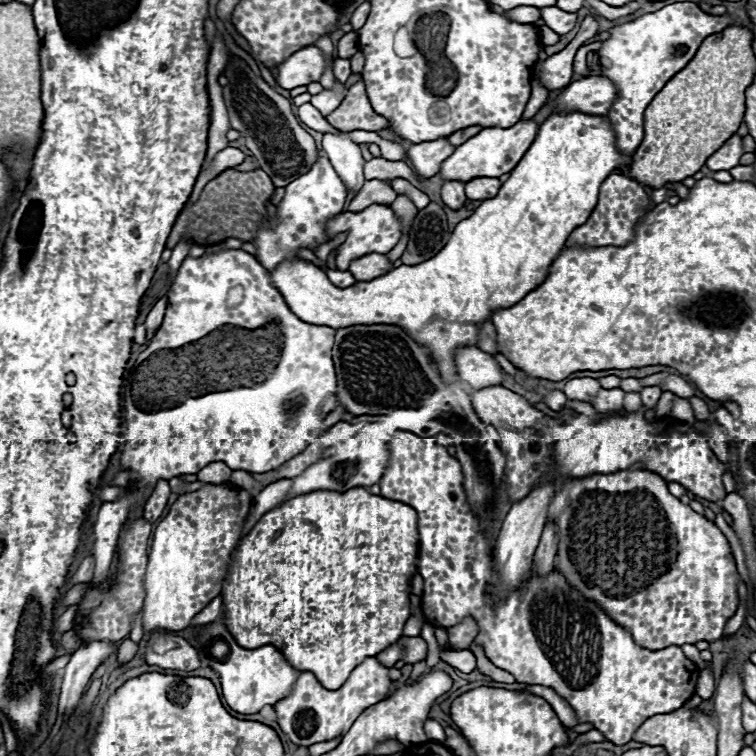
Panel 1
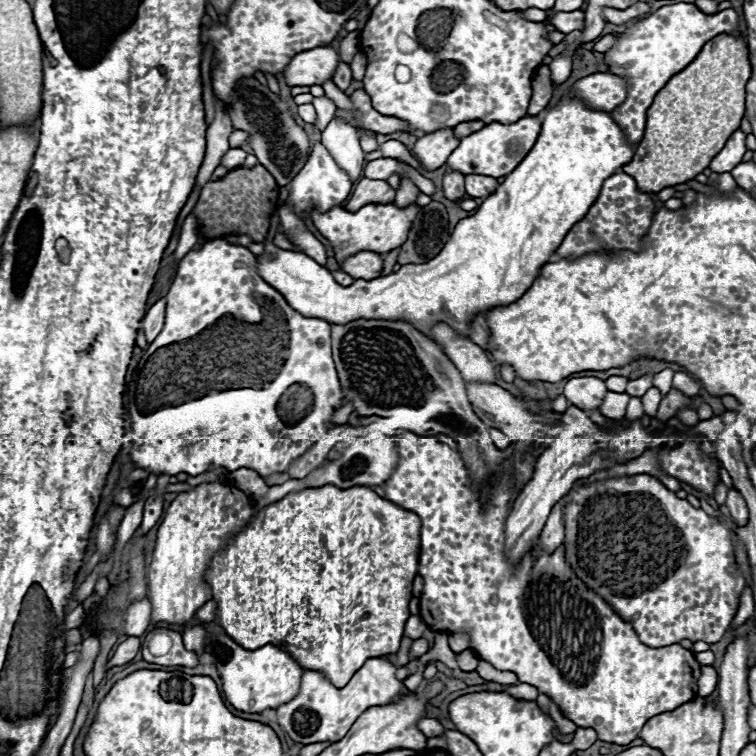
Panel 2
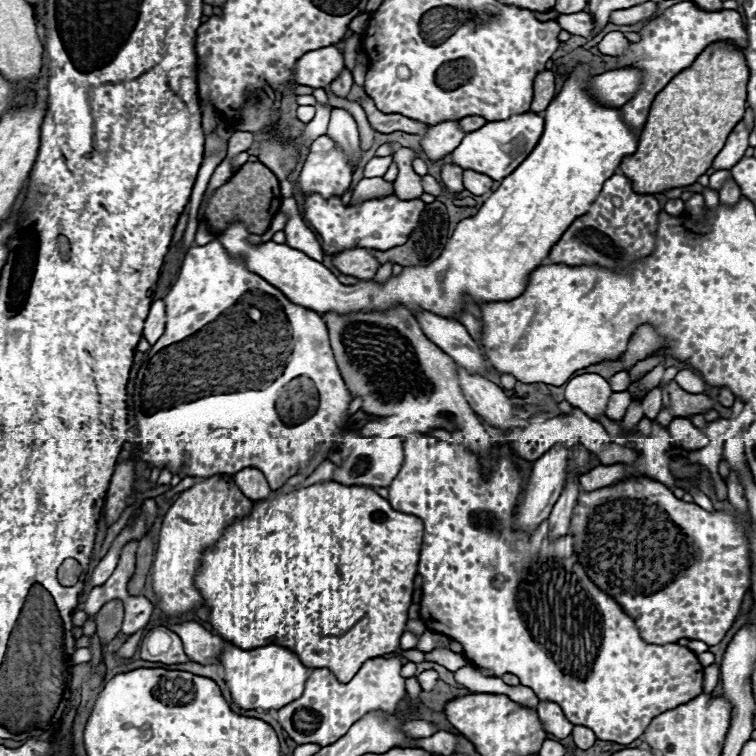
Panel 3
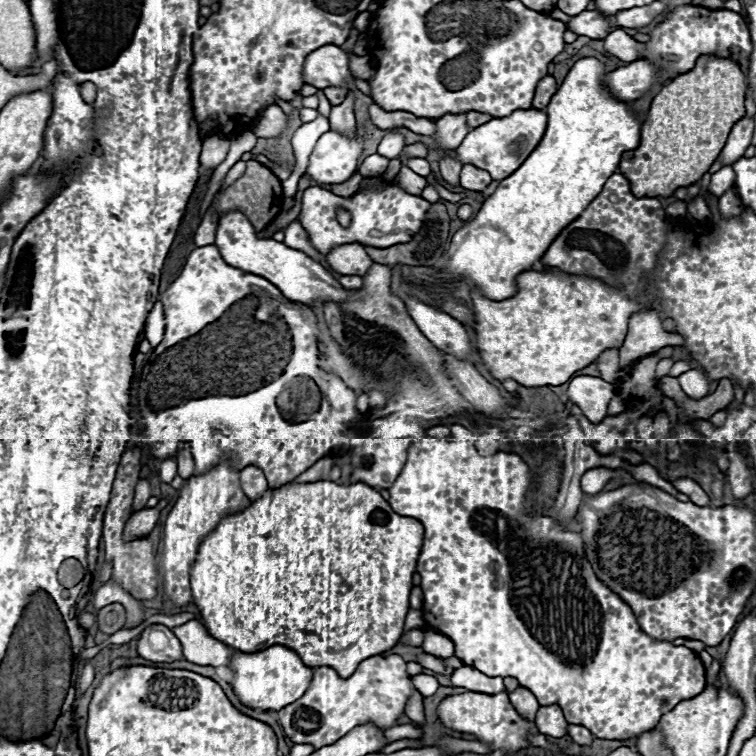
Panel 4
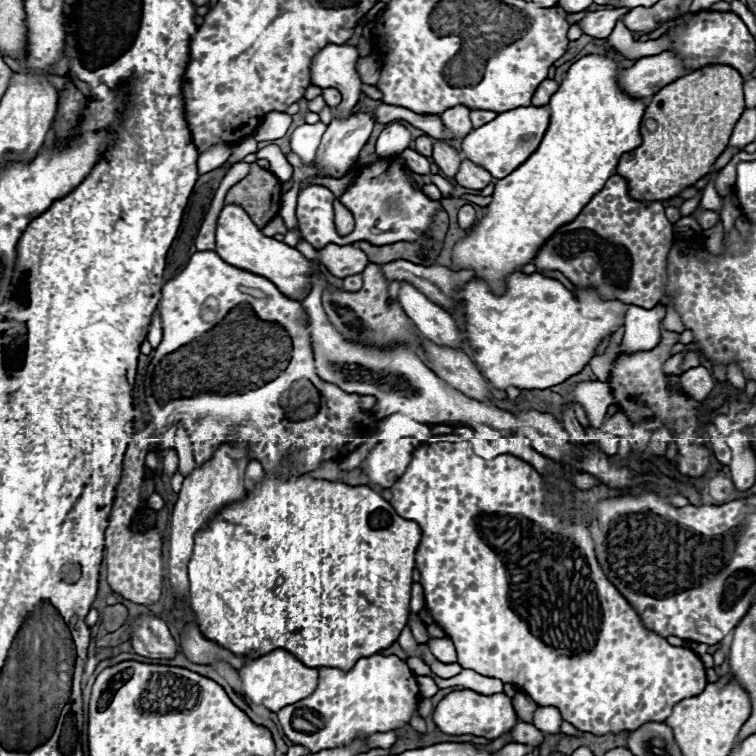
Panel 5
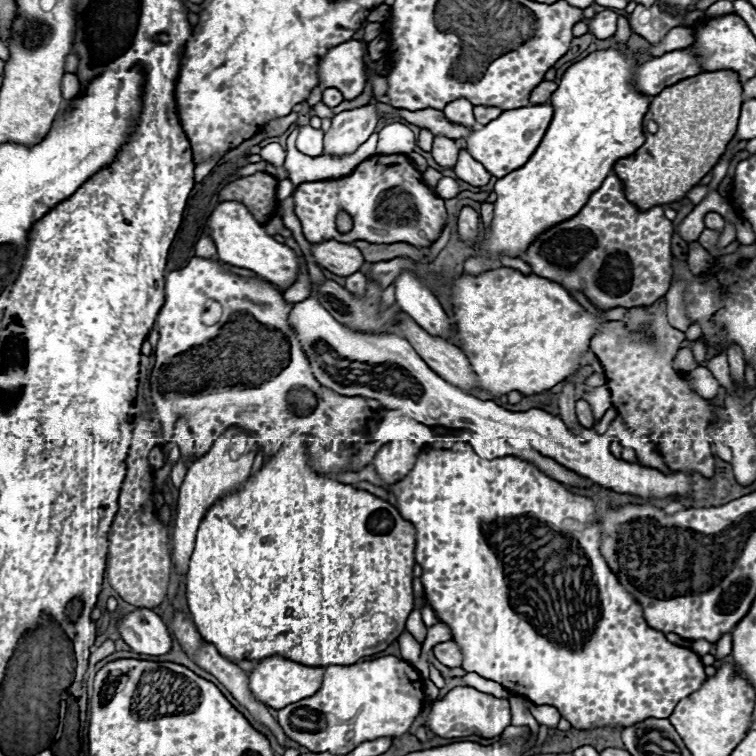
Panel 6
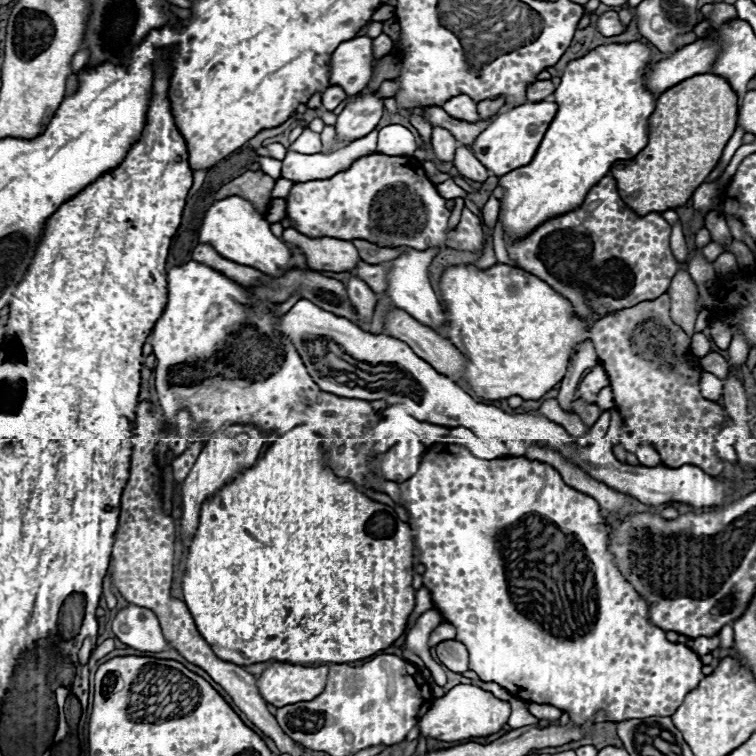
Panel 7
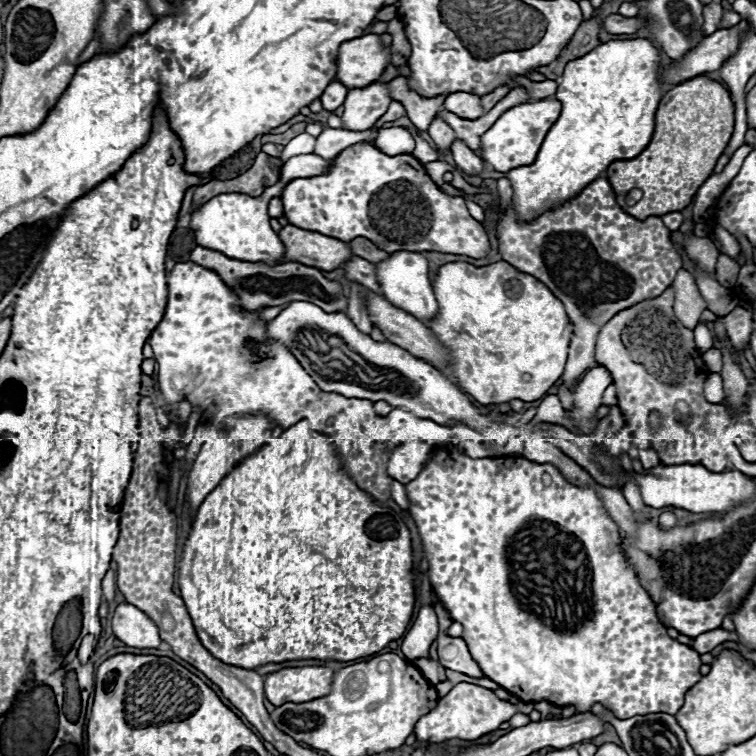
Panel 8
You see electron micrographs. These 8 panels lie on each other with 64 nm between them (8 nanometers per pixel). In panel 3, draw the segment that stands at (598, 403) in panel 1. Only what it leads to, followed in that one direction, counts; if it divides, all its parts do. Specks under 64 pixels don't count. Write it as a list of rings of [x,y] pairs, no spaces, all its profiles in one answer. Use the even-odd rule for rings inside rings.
[[[614,392],[610,396],[610,400],[608,400],[608,406],[606,406],[606,412],[604,414],[610,420],[622,420],[630,402],[632,402],[632,396],[628,392]]]

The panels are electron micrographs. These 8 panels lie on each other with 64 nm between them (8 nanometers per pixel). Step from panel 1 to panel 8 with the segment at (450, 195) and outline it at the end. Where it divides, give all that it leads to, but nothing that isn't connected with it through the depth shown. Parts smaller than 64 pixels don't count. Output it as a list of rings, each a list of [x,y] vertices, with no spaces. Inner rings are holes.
[[[434,118],[432,120],[432,124],[430,124],[430,128],[428,128],[428,134],[430,134],[430,138],[434,140],[434,144],[438,146],[438,152],[440,154],[444,154],[444,152],[448,152],[450,148],[452,148],[452,142],[454,142],[454,130],[444,122],[444,120],[440,120],[440,118]]]

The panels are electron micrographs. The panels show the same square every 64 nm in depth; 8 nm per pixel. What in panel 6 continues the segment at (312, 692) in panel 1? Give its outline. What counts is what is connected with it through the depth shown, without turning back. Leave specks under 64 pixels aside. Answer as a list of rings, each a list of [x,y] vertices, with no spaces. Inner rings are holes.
[[[380,656],[374,660],[360,660],[352,666],[326,666],[320,690],[310,698],[304,698],[296,704],[278,710],[278,722],[290,740],[298,742],[300,746],[306,746],[310,752],[348,754],[366,740],[374,740],[380,736],[396,738],[408,732],[424,702],[426,692],[420,674],[408,662],[396,656]]]

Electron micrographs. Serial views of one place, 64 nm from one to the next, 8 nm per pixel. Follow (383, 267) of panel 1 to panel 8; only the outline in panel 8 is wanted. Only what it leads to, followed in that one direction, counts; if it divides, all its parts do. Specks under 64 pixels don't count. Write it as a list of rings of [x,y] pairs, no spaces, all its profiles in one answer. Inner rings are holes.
[[[292,224],[280,230],[280,238],[286,246],[286,256],[282,262],[296,260],[300,264],[330,272],[330,270],[342,268],[354,256],[350,250],[350,244],[324,234],[312,234],[312,232],[300,230]]]

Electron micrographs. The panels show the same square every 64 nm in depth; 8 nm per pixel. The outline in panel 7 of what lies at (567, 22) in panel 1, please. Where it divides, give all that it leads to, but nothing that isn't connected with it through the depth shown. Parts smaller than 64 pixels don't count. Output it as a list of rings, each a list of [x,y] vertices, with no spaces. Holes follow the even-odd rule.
[[[612,10],[598,16],[596,28],[598,28],[598,32],[602,36],[618,36],[618,34],[624,32],[624,28],[622,28],[622,24],[618,20],[618,12],[612,12]]]

